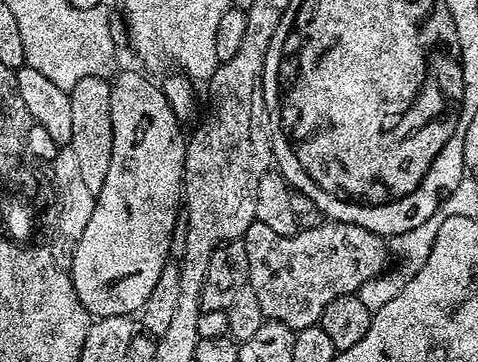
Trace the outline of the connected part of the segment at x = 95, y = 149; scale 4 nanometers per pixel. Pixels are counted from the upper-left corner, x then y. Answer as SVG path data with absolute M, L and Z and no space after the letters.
M85 78L77 82L69 93L69 106L73 117L73 138L70 147L73 155L77 157L81 179L85 187L98 194L101 186L105 186L105 174L109 174L109 161L113 159L113 118L111 117L111 86L112 81L105 78Z

